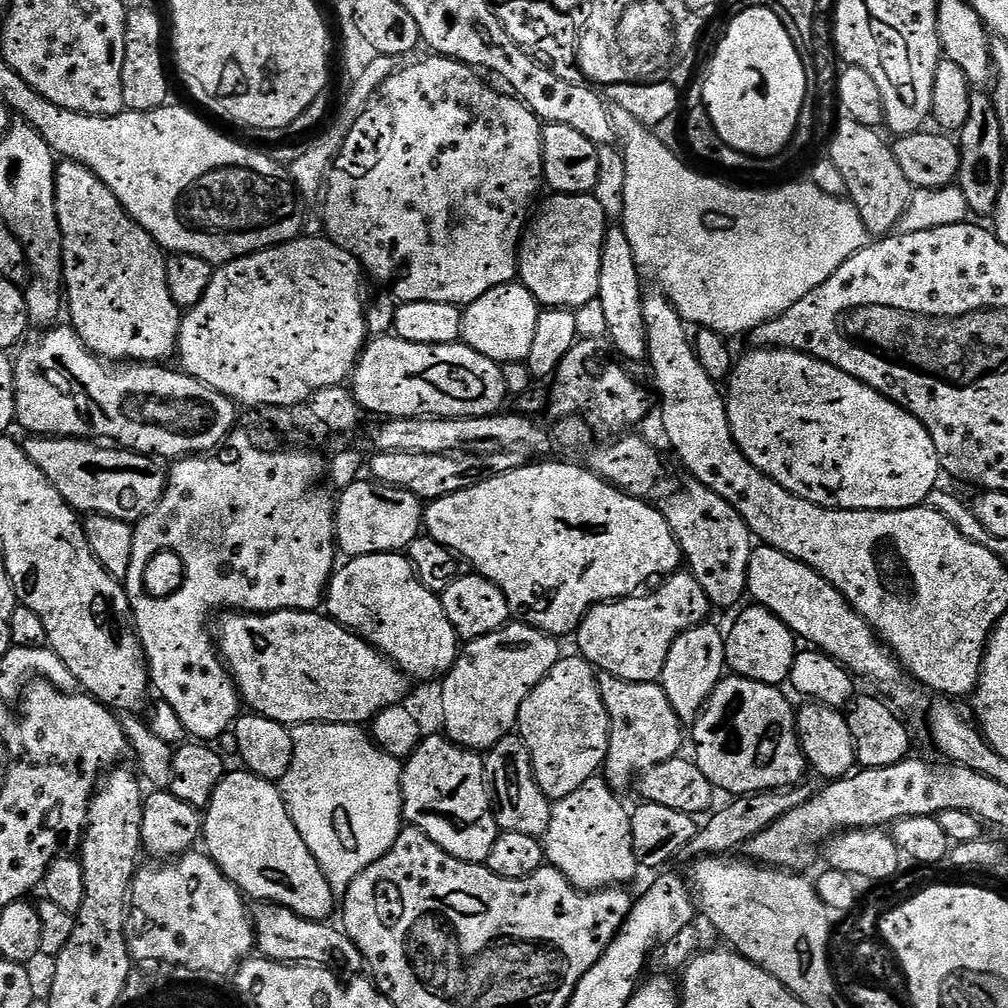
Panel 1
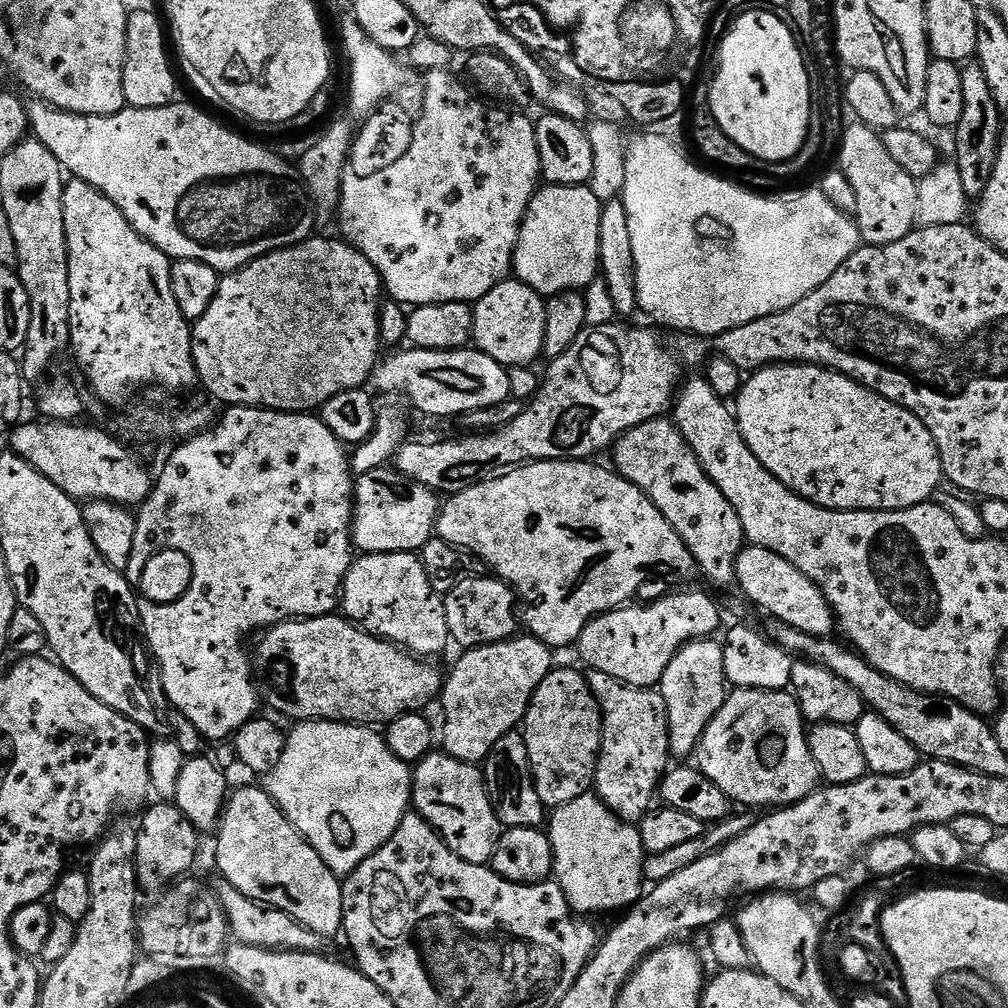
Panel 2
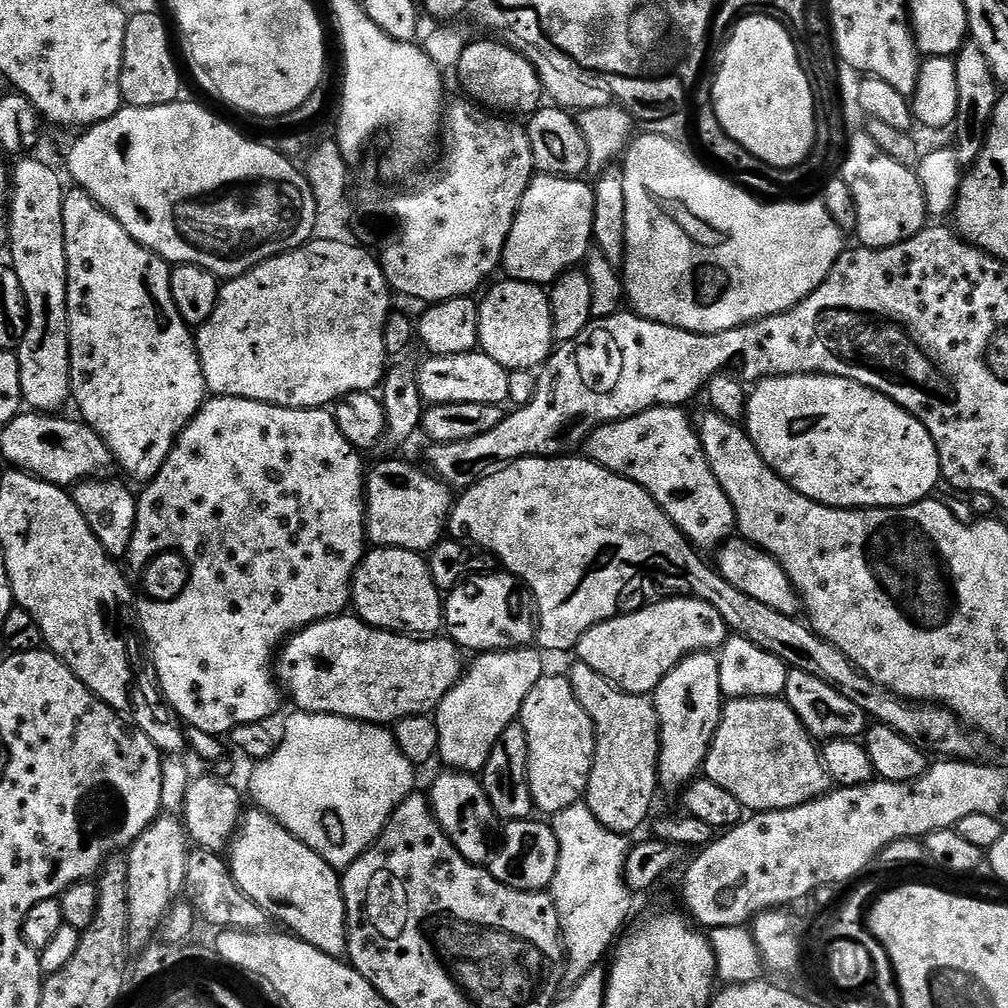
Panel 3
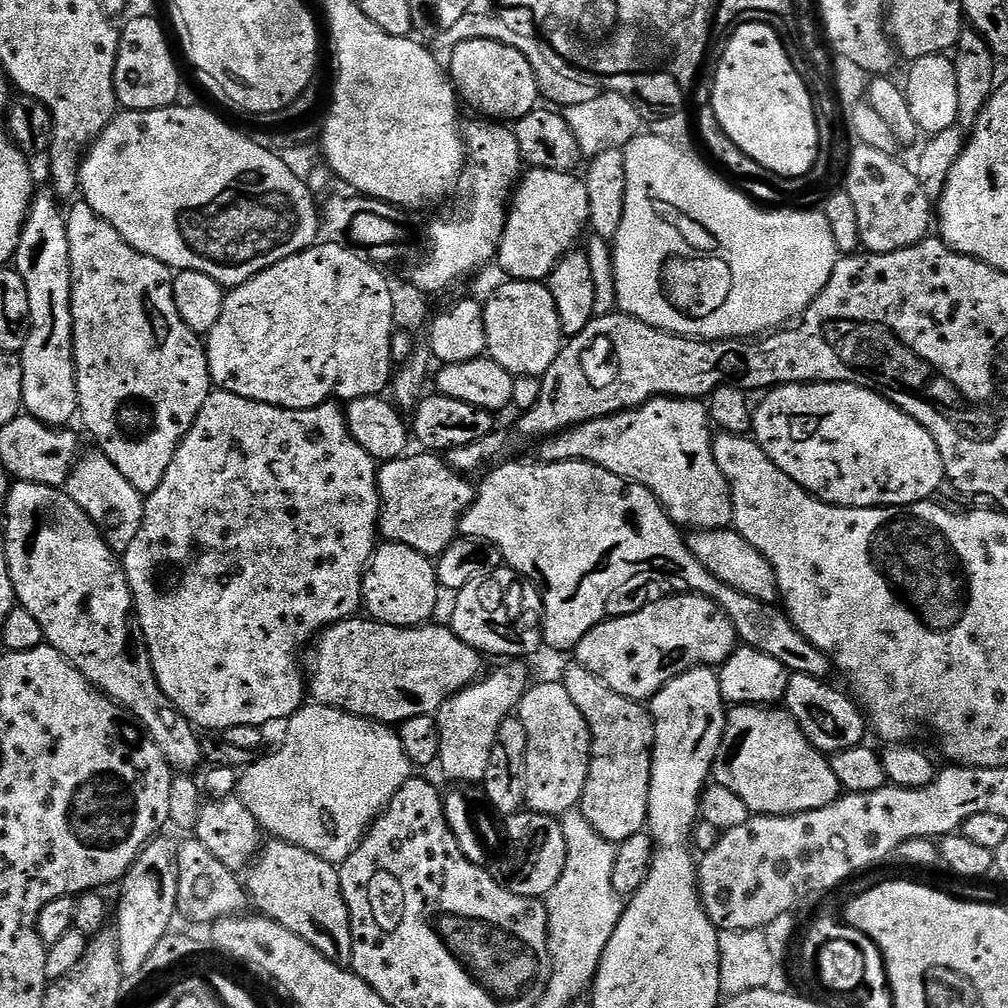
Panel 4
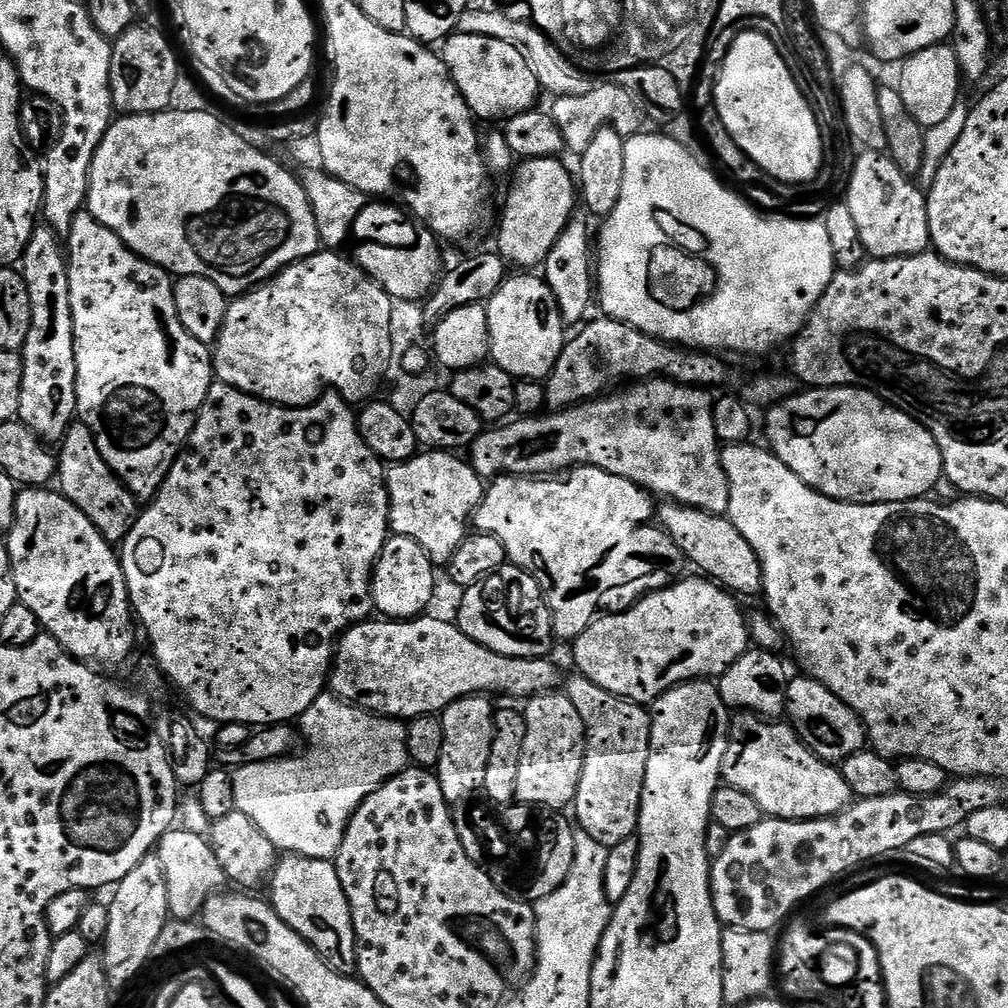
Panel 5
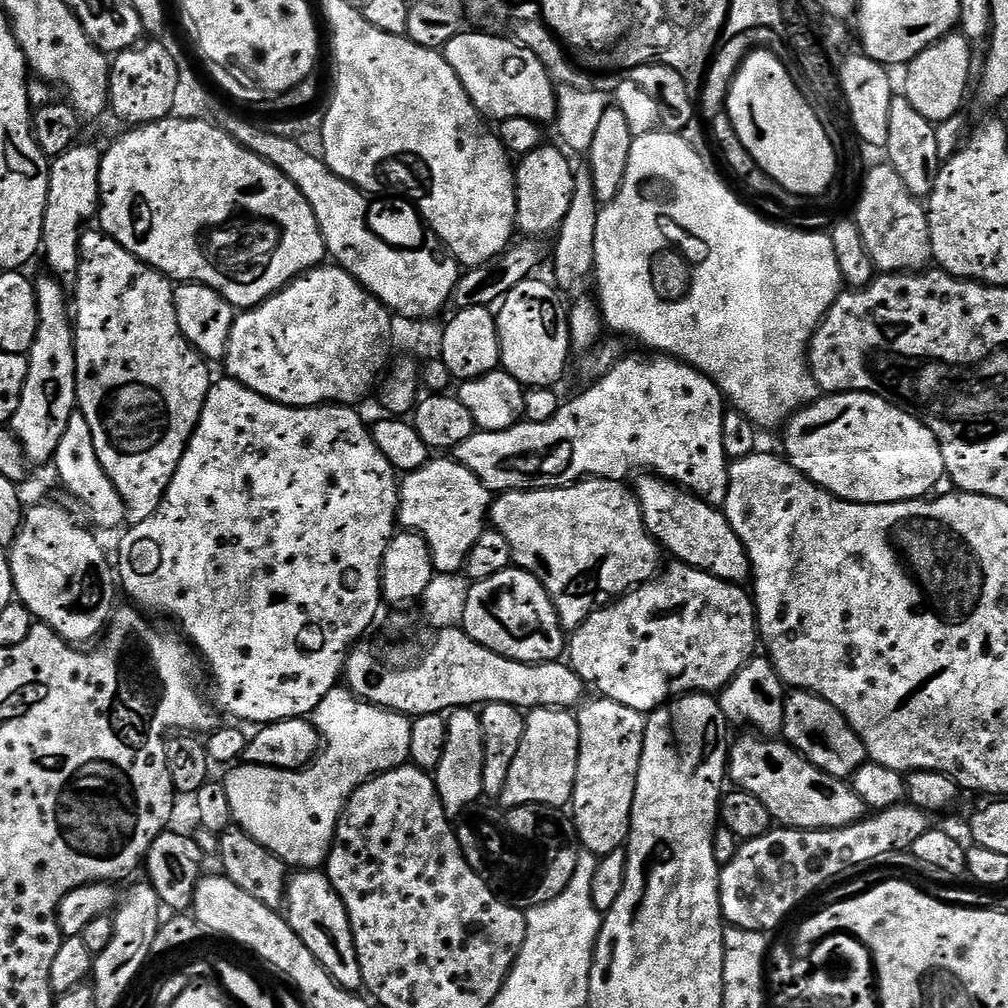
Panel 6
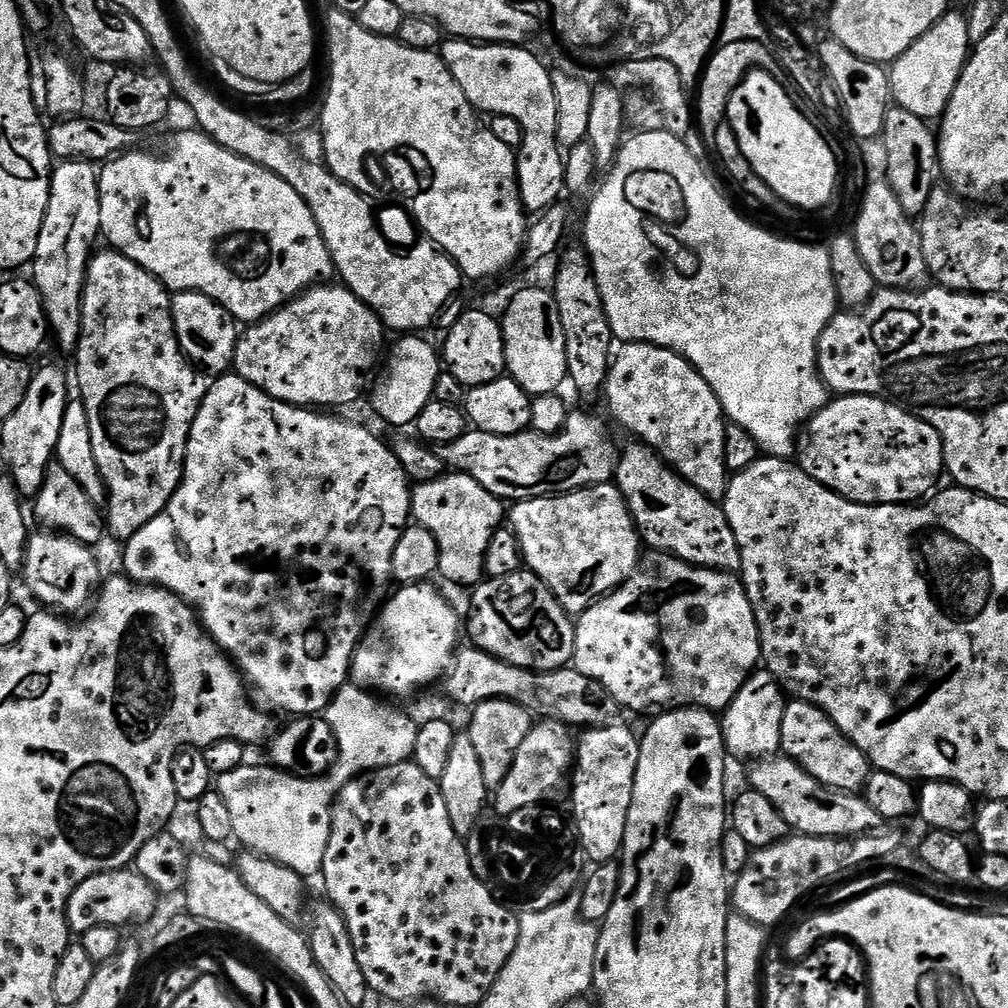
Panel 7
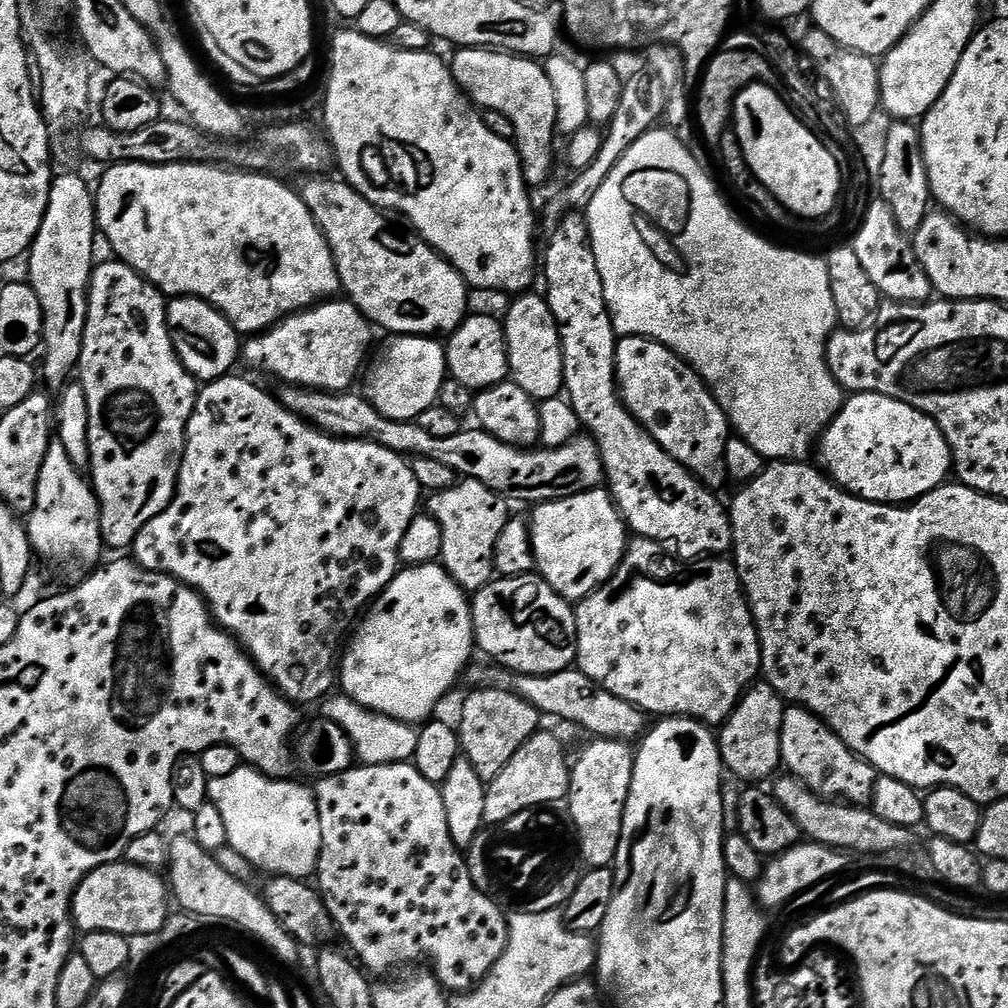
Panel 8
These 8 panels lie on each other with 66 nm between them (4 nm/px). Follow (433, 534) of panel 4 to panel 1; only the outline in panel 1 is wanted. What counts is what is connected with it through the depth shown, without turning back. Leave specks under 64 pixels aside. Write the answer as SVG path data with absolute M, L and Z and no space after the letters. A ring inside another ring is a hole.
M357 478L339 493L335 505L336 547L348 558L379 552L403 553L424 527L425 505L420 499L410 494L410 490L378 484L371 478Z

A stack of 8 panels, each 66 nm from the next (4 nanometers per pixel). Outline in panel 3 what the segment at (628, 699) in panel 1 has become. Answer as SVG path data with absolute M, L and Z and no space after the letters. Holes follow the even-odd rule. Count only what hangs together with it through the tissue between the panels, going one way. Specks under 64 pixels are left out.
M573 659L573 664L566 669L566 675L578 702L582 702L582 710L590 714L596 727L596 749L594 762L588 779L586 803L588 808L606 826L606 830L614 830L620 836L631 837L644 823L649 823L648 815L652 812L652 803L656 800L656 784L660 778L660 719L656 713L655 703L648 696L635 696L623 692L615 684L611 684L598 670L586 666L586 662Z

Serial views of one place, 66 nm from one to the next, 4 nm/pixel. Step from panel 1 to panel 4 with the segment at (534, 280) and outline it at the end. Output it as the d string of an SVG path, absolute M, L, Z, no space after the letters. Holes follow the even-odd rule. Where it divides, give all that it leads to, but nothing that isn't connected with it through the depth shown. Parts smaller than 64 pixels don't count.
M532 168L523 173L510 201L508 221L500 239L498 265L508 280L547 281L567 252L573 251L589 227L590 198L579 175Z

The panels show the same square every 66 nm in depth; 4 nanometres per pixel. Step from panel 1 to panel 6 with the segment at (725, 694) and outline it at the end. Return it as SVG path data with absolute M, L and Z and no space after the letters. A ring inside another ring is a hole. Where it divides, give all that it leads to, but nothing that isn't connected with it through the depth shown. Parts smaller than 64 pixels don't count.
M744 734L740 741L731 745L728 753L727 775L741 792L754 794L766 810L770 810L773 821L785 828L805 828L806 830L822 830L823 828L845 828L854 822L863 820L866 809L862 798L853 790L848 780L839 780L814 766L796 748L791 748L780 738L765 738L759 734Z

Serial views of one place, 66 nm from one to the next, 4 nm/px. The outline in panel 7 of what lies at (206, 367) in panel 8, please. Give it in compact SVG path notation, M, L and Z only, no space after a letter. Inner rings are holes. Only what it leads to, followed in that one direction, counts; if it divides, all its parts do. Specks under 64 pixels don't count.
M201 292L175 293L172 296L172 321L180 349L197 369L205 373L224 374L233 367L236 344L240 341L242 332L237 320L218 302Z

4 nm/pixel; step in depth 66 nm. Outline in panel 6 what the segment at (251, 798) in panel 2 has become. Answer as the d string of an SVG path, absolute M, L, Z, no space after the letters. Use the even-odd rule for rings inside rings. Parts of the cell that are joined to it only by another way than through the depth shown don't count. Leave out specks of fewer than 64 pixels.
M300 870L289 879L286 885L286 919L294 934L302 938L306 950L314 954L316 961L327 970L330 978L334 978L339 988L354 993L364 988L348 911L323 871Z

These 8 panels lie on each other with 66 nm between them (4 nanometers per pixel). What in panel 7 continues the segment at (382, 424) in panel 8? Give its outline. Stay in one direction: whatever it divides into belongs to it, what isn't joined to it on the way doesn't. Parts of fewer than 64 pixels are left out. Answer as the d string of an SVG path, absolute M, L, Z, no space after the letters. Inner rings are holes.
M569 411L560 432L538 434L531 430L519 432L513 436L499 436L469 430L458 442L439 445L442 462L453 472L465 472L474 482L478 482L490 494L505 502L533 500L539 496L560 496L564 492L573 492L579 488L588 488L591 484L605 483L604 463L608 460L608 451L612 444L604 440L604 424L588 412Z

